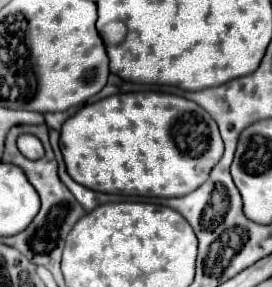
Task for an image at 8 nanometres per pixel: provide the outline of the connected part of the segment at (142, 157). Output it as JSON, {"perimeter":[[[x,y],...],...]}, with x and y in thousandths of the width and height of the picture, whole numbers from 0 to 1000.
{"perimeter":[[[511,317],[430,324],[305,366],[224,443],[224,526],[254,610],[342,666],[496,686],[673,686],[768,624],[776,589],[820,540],[820,491],[798,429],[724,359],[621,324]]]}

